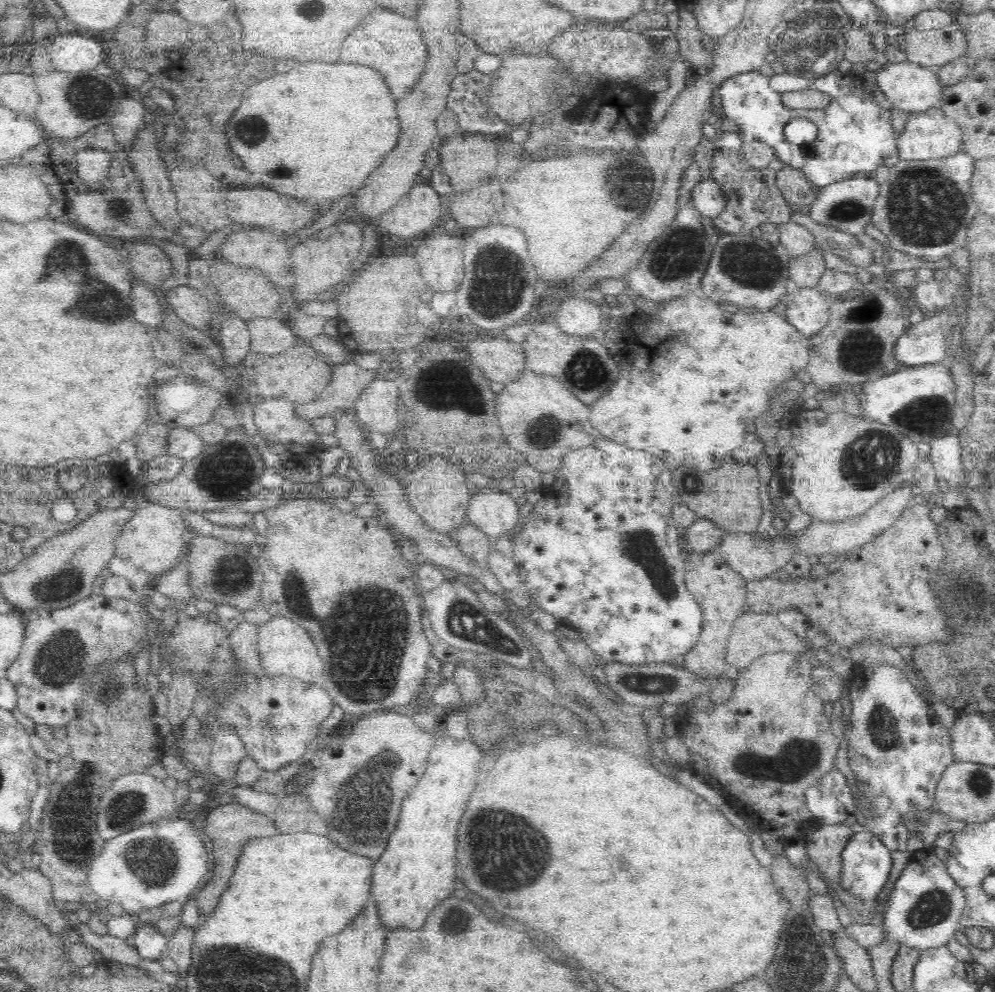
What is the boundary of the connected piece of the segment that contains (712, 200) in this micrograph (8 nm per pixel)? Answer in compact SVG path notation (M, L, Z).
M705 176L694 188L691 194L693 205L701 216L715 219L722 214L726 204L725 194L721 186L712 178Z

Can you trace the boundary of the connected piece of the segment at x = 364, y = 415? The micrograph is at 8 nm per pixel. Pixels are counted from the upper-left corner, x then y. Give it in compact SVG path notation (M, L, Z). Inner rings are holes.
M377 376L360 394L354 408L358 419L372 432L391 437L397 431L399 381Z

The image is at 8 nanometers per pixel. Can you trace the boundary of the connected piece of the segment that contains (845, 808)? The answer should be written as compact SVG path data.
M833 766L830 772L821 776L816 784L806 790L804 797L806 797L806 807L808 807L808 811L811 812L813 818L818 818L820 824L827 825L843 823L849 814L859 814L859 808L854 803L852 794L853 792L850 791L844 774L836 769L836 766Z

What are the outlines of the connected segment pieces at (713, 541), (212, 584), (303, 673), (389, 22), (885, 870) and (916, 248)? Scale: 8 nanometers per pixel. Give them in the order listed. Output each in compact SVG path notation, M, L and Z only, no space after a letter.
M697 518L696 522L685 532L685 537L688 541L688 551L714 555L716 555L723 536L723 530L720 530L714 522L710 522L706 518Z
M198 535L188 542L185 558L188 558L188 584L194 602L200 600L212 602L216 606L228 605L245 612L261 601L264 575L258 565L258 559L244 544Z
M275 616L270 622L259 626L256 639L256 649L259 653L259 667L268 677L290 676L298 677L306 683L320 683L323 672L323 662L318 656L318 650L308 636L308 632L284 616Z
M376 8L342 42L340 58L344 62L358 62L364 66L372 66L374 70L382 72L386 84L390 86L390 92L401 99L410 94L411 89L422 76L428 60L428 48L422 42L420 28L414 20L404 18L386 8Z
M865 829L862 832L854 833L849 838L849 841L843 848L841 859L841 886L854 895L855 900L863 906L871 907L875 905L878 892L884 888L884 884L886 884L886 880L890 876L892 868L891 850L882 843L880 837Z
M964 152L928 159L902 160L889 168L887 179L879 185L879 195L874 203L871 222L887 238L886 247L914 255L925 261L938 261L950 256L958 247L964 247L966 230L972 218L978 214L970 196L971 178L975 159Z

